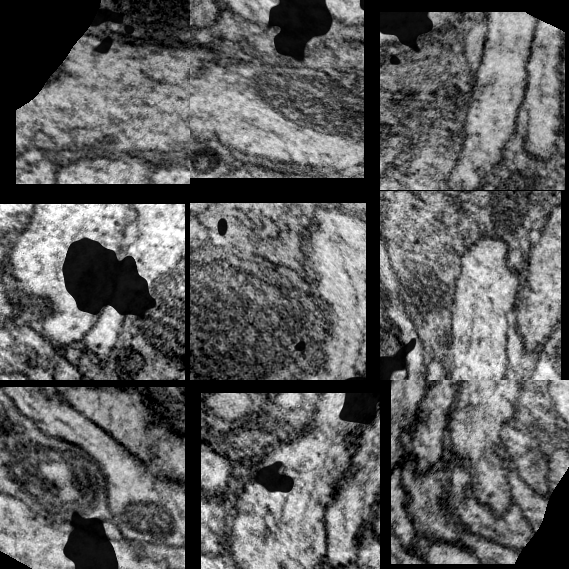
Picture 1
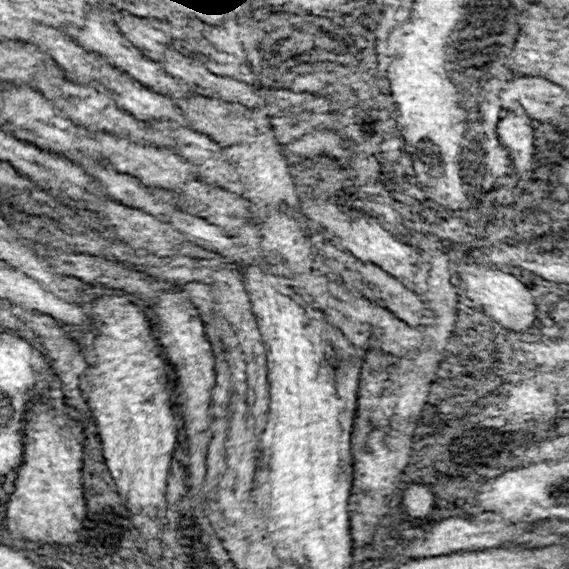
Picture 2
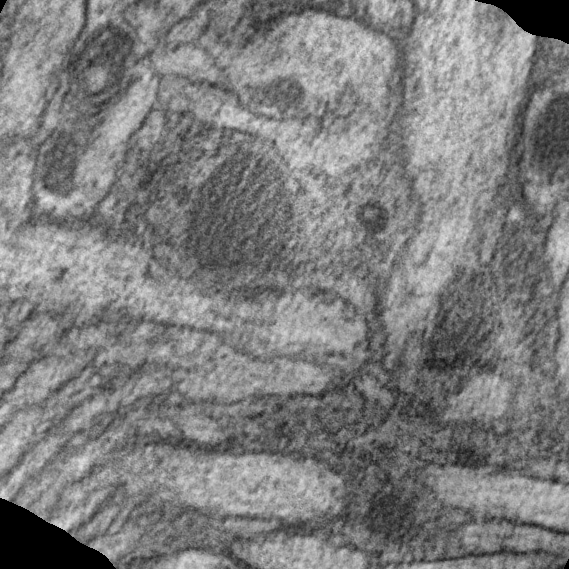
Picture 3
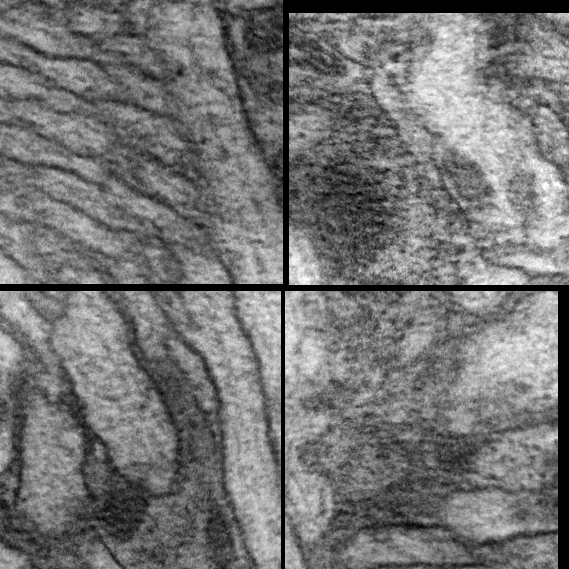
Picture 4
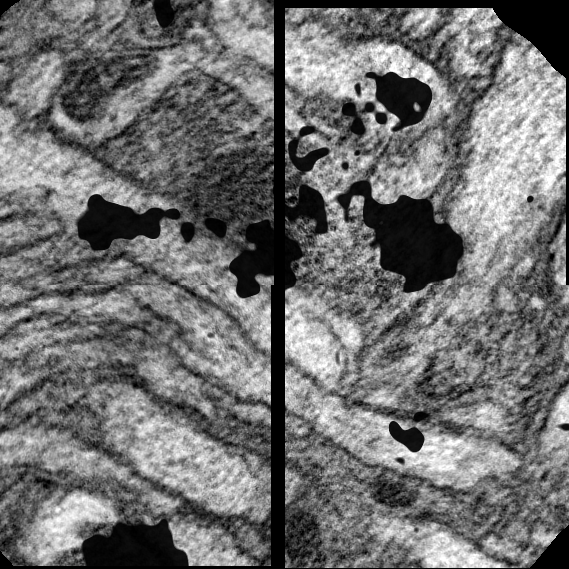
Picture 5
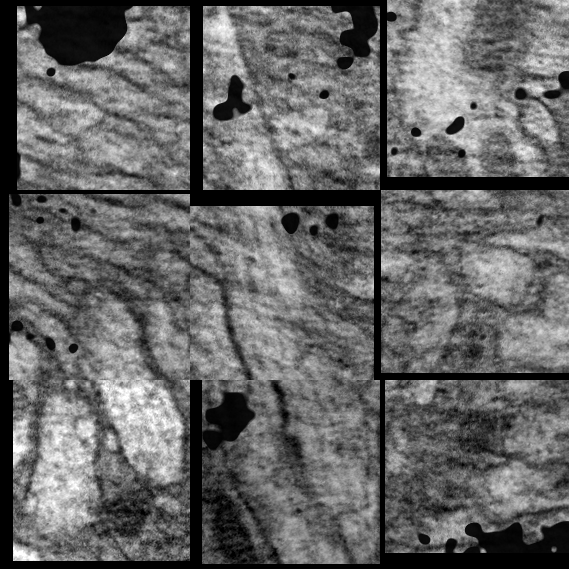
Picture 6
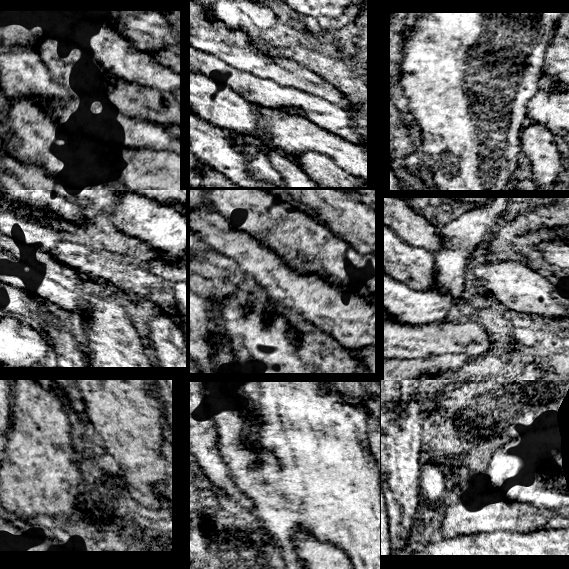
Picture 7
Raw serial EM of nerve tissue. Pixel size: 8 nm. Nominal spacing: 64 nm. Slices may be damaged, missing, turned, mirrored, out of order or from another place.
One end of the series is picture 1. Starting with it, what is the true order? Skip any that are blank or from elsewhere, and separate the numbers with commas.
1, 3, 5, 4, 6, 2, 7

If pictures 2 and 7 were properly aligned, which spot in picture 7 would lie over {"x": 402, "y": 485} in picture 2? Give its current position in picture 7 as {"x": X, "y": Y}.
{"x": 420, "y": 467}

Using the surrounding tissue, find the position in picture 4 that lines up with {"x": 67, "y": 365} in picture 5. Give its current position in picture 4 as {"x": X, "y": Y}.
{"x": 54, "y": 224}

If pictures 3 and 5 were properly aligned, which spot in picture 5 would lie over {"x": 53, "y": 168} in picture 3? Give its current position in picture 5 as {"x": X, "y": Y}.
{"x": 77, "y": 89}

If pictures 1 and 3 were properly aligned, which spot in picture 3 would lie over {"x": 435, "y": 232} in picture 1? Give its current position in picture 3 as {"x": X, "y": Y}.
{"x": 333, "y": 444}

